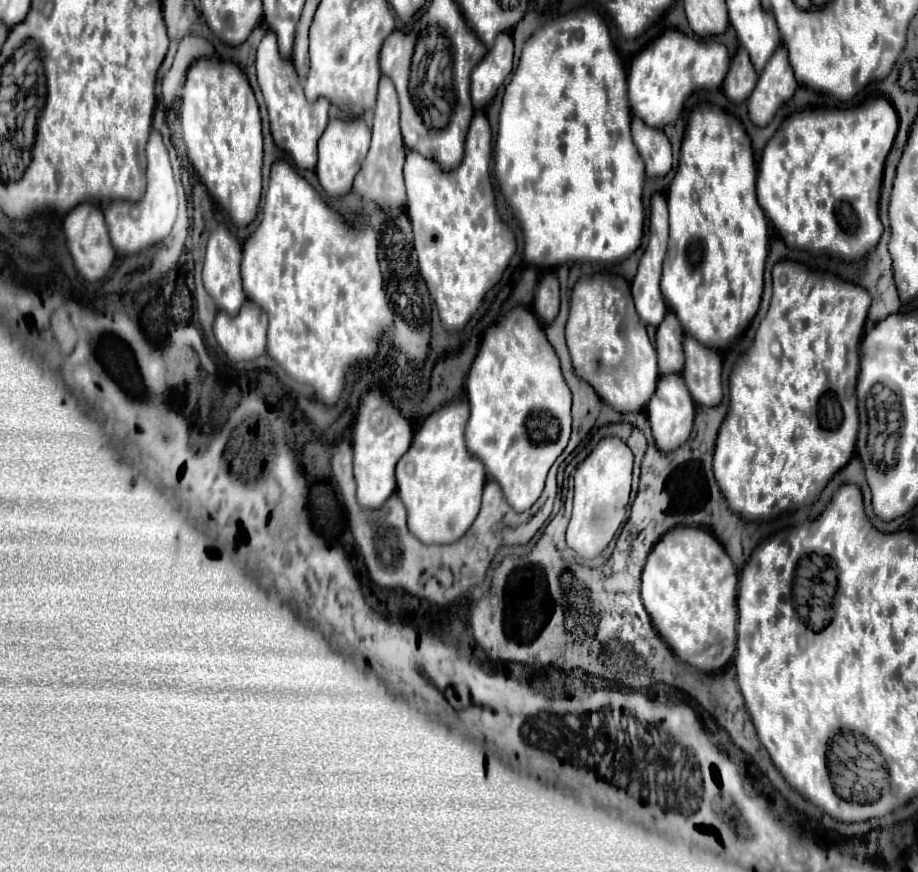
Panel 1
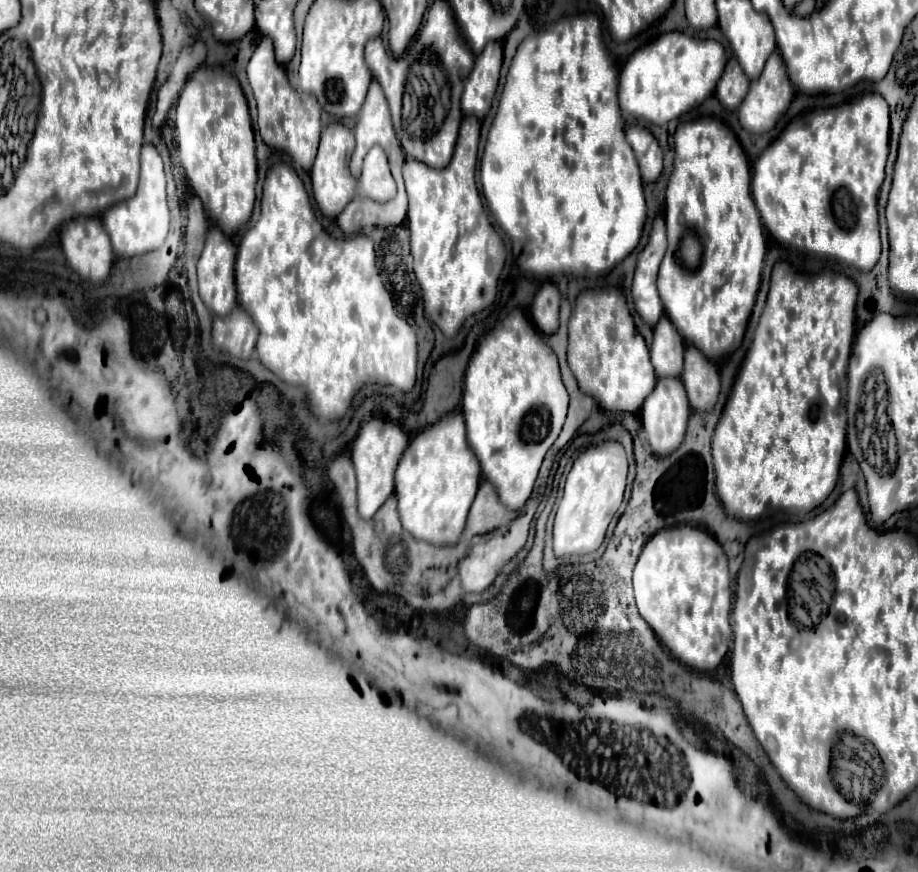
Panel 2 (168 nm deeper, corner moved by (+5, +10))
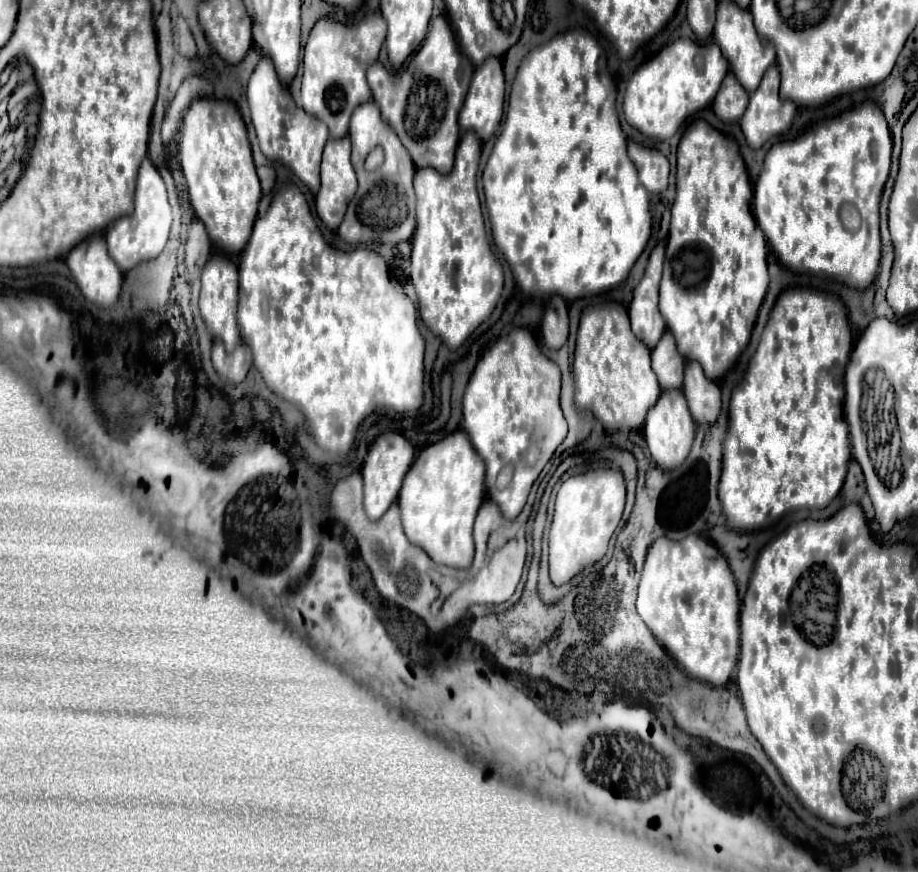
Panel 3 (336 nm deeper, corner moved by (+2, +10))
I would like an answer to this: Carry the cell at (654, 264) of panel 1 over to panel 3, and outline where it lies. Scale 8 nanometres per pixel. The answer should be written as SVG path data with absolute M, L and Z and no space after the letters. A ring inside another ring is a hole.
M658 244L648 258L644 278L634 288L634 298L628 310L632 332L650 350L656 346L656 342L660 342L666 330L664 318L658 312L658 284L662 278L662 264L664 264L664 244Z

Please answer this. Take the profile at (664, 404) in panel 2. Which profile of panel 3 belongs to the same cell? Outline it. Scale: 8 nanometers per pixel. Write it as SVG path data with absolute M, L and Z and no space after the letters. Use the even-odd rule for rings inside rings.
M666 390L660 394L656 406L648 410L646 422L644 422L644 440L648 444L648 450L652 454L652 460L662 470L674 470L684 462L688 456L688 450L692 448L692 440L696 434L696 424L692 420L692 414L688 410L688 404L684 402L684 394L680 390Z

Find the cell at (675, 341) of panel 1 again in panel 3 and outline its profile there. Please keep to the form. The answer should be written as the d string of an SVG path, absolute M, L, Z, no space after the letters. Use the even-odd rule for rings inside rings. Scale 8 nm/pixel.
M664 332L656 350L652 350L652 370L658 376L662 390L680 390L684 378L684 358L678 354L670 332Z

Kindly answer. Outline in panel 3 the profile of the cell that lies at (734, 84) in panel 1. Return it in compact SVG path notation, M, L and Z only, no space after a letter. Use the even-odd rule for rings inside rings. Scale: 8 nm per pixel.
M728 72L714 98L714 114L722 122L738 122L746 106L748 106L748 92L742 88L736 76Z

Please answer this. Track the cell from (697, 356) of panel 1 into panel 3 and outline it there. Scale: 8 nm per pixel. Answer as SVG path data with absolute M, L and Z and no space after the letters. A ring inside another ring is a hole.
M688 362L682 392L696 422L714 424L720 416L720 388L708 380L698 362Z

